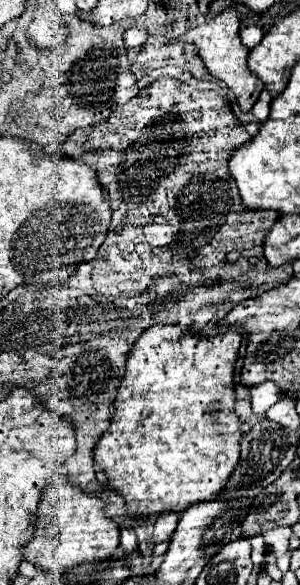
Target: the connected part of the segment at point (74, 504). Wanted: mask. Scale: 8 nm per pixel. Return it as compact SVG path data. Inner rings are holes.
M65 477L53 479L39 501L39 521L35 529L35 537L23 551L23 557L33 561L39 569L55 569L55 567L71 567L81 561L91 559L107 559L119 547L119 525L103 513L107 503L99 497L85 493L83 489L71 485Z

